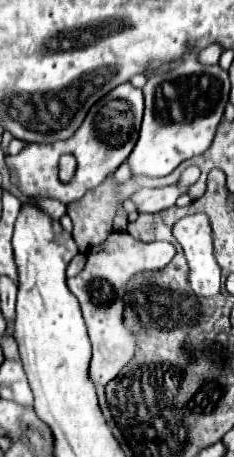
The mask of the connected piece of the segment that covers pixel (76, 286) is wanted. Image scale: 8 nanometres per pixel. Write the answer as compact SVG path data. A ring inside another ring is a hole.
M112 232L102 244L90 248L86 256L84 270L68 278L70 292L80 300L82 314L88 326L88 336L92 342L92 360L90 360L90 380L94 384L108 384L118 376L120 368L126 366L126 360L134 356L134 336L130 336L130 330L126 330L122 322L122 298L124 296L124 284L134 276L136 272L144 270L160 270L174 258L176 250L170 242L140 242L132 238L128 232Z

